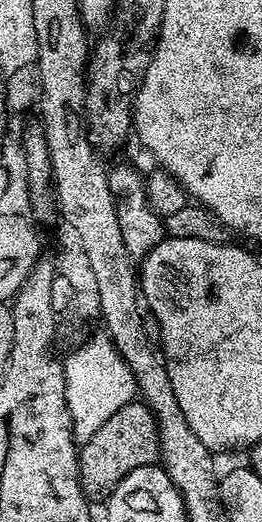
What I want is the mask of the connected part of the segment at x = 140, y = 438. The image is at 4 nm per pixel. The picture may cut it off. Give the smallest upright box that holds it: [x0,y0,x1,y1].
[77,401,161,500]

